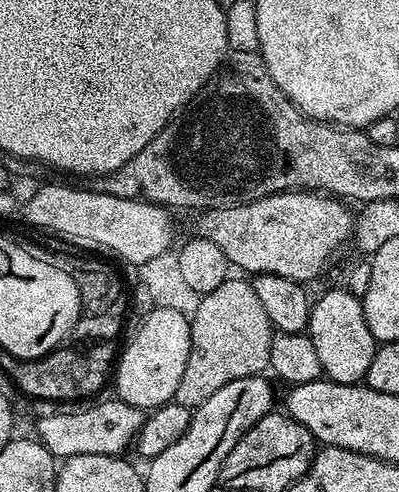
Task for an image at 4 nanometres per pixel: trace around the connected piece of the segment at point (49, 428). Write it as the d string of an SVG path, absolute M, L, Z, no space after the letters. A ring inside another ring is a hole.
M111 396L108 402L96 401L87 404L84 410L71 408L68 414L47 414L39 422L38 441L49 451L56 460L66 460L73 456L93 456L94 454L124 453L126 446L134 443L138 432L143 427L144 411L133 404L119 401L118 397Z

